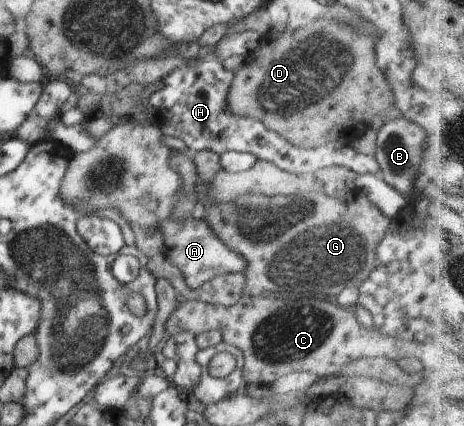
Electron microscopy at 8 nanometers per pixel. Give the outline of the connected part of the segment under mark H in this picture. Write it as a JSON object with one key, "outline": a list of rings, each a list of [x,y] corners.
{"outline":[[[216,56],[174,70],[165,77],[164,88],[156,90],[148,98],[150,118],[159,124],[162,132],[180,139],[195,154],[204,150],[211,150],[220,156],[228,151],[251,153],[256,158],[271,161],[281,170],[292,174],[314,173],[320,168],[334,165],[349,166],[358,174],[380,173],[375,156],[356,152],[352,144],[328,144],[319,149],[300,148],[286,142],[258,119],[238,118],[230,114],[226,98],[233,76]]]}

